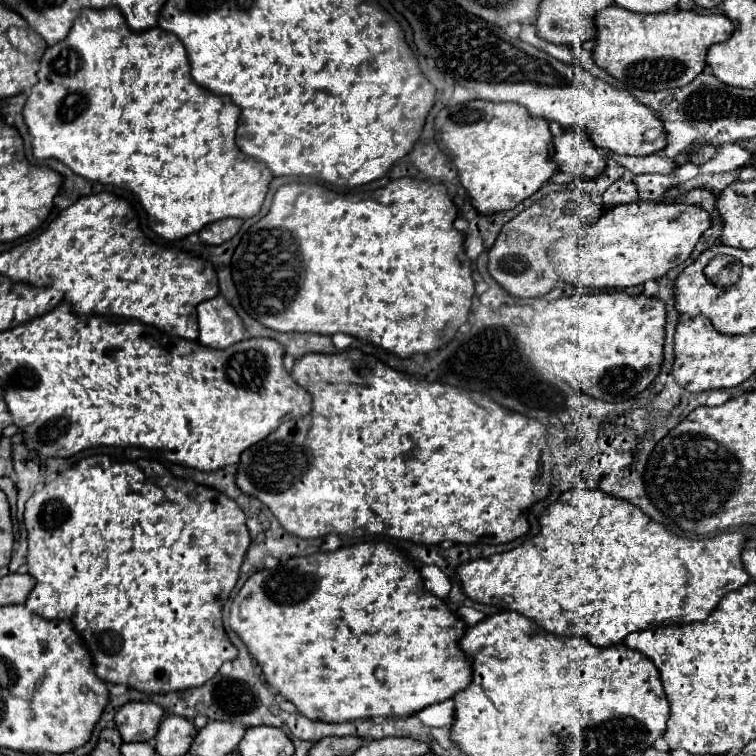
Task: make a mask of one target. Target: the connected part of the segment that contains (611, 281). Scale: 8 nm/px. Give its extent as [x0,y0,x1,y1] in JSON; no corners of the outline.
[548,200,712,288]

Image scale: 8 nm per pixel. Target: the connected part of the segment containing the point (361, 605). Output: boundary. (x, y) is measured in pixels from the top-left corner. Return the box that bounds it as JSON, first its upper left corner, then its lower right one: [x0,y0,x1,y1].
[230,540,472,722]

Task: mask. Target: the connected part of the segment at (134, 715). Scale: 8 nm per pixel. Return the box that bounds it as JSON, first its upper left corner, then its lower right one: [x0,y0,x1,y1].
[116,702,164,742]

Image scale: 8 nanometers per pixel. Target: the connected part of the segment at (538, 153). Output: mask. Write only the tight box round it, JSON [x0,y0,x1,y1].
[434,100,558,214]

